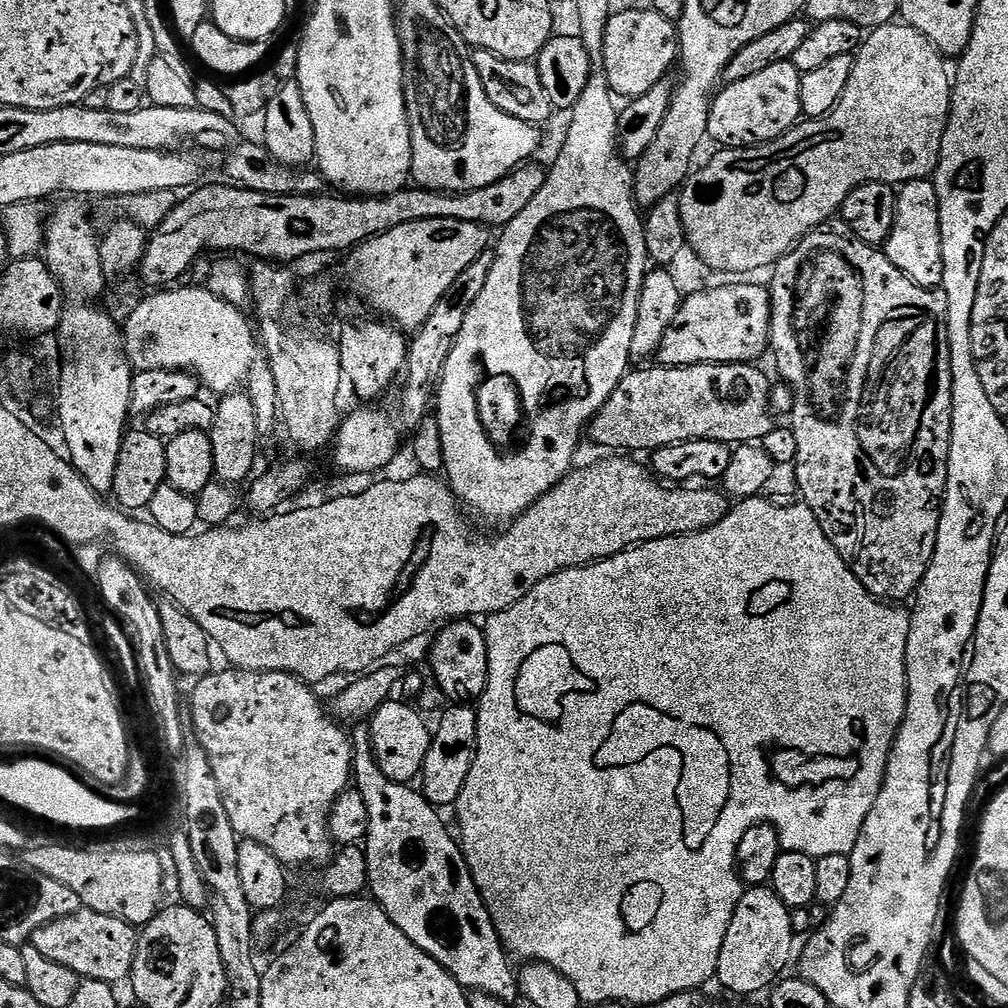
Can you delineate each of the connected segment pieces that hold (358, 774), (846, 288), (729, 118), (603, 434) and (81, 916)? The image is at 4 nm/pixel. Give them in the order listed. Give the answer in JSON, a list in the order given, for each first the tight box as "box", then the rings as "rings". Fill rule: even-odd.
[{"box":[350,722,521,1006],"rings":[[[360,722],[353,728],[356,729],[351,729],[350,732],[350,739],[352,741],[352,780],[354,781],[354,791],[362,794],[362,798],[366,802],[368,834],[363,841],[362,847],[368,859],[368,888],[370,889],[371,899],[380,905],[380,909],[390,918],[390,922],[394,922],[394,926],[398,926],[398,930],[402,930],[402,934],[406,934],[406,938],[410,938],[410,942],[414,942],[414,946],[418,946],[427,956],[439,962],[469,993],[481,992],[482,994],[490,994],[510,1006],[515,1005],[515,1000],[519,1001],[521,999],[517,969],[515,967],[512,969],[511,962],[513,963],[513,961],[510,959],[504,943],[501,942],[499,934],[496,933],[494,922],[490,918],[484,900],[480,897],[480,889],[476,887],[472,872],[468,869],[468,864],[464,860],[464,852],[459,846],[457,837],[453,833],[452,836],[448,833],[448,828],[444,825],[443,818],[440,817],[443,815],[438,811],[436,805],[425,800],[423,791],[416,789],[415,792],[415,787],[407,784],[399,784],[390,778],[386,778],[386,774],[382,774],[382,770],[378,766],[376,755],[374,754],[371,727],[367,723]]]},{"box":[770,226,952,602],"rings":[[[828,226],[817,228],[816,231],[804,237],[791,252],[787,252],[783,258],[776,261],[770,272],[770,275],[772,275],[772,284],[770,283],[770,291],[772,293],[772,338],[770,341],[770,352],[771,355],[776,355],[776,368],[780,371],[781,378],[784,379],[781,381],[791,387],[794,396],[790,427],[794,434],[794,439],[798,442],[798,454],[796,455],[796,463],[794,465],[796,484],[800,487],[799,499],[814,514],[814,518],[820,521],[820,528],[826,534],[826,538],[832,543],[834,550],[838,550],[838,554],[844,559],[848,569],[856,575],[858,582],[862,582],[862,586],[866,591],[878,600],[904,602],[907,596],[909,599],[916,589],[919,588],[922,578],[934,558],[938,526],[940,525],[940,510],[944,502],[944,487],[948,484],[948,455],[950,454],[950,442],[952,441],[952,359],[950,358],[950,346],[948,345],[948,295],[944,292],[943,287],[923,288],[914,282],[910,282],[910,278],[906,278],[906,274],[902,274],[902,270],[898,270],[898,266],[894,266],[894,262],[890,262],[890,258],[885,256],[879,247],[864,244],[847,231],[831,232],[830,229],[831,227]]]},{"box":[708,60,801,148],"rings":[[[791,60],[778,62],[774,66],[766,66],[766,70],[753,74],[751,78],[742,78],[742,82],[734,82],[721,87],[715,93],[708,110],[708,136],[716,139],[724,148],[755,148],[758,144],[769,144],[784,132],[796,127],[801,119],[800,110],[800,78],[801,72]]]},{"box":[586,364,774,454],"rings":[[[691,364],[681,368],[655,367],[644,368],[641,372],[629,371],[628,375],[622,378],[622,382],[618,382],[614,394],[610,394],[610,398],[606,398],[606,402],[598,410],[591,424],[588,425],[586,429],[587,439],[592,439],[600,448],[616,448],[612,450],[619,450],[624,454],[636,454],[632,452],[648,454],[657,448],[665,448],[671,444],[684,444],[687,440],[713,440],[719,444],[739,446],[763,441],[764,436],[770,434],[770,430],[774,426],[774,420],[772,420],[774,419],[774,413],[770,407],[770,383],[768,384],[767,378],[756,369],[756,366],[752,364]]]},{"box":[30,907,137,986],"rings":[[[81,907],[79,912],[46,922],[41,928],[34,930],[30,943],[45,958],[67,966],[83,979],[116,986],[119,985],[119,980],[127,981],[131,977],[137,939],[137,929],[125,920]]]}]

